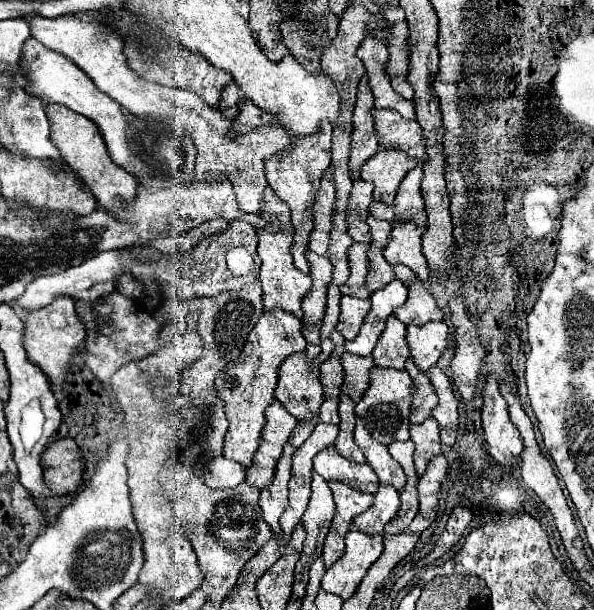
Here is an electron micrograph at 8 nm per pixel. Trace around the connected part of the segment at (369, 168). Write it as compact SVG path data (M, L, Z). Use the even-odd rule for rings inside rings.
M385 149L375 153L365 165L361 167L361 177L375 185L373 197L387 205L393 203L395 193L403 181L403 177L417 165L415 159L409 159L405 153L395 149Z

